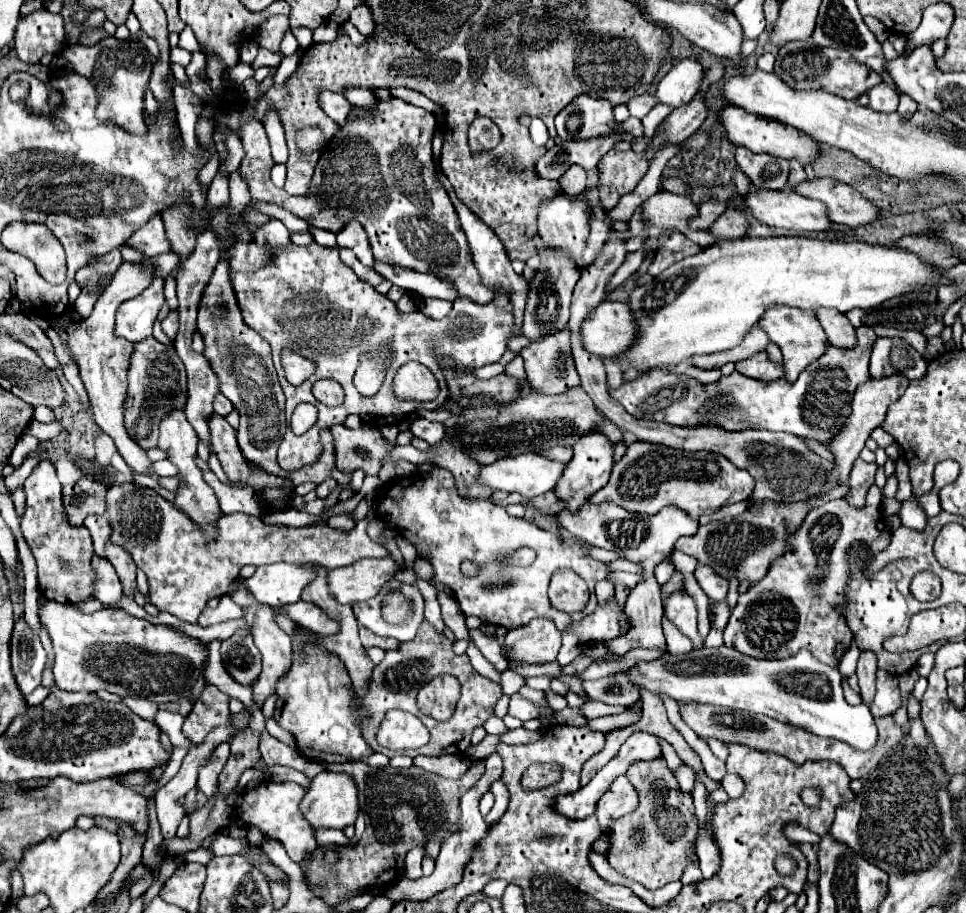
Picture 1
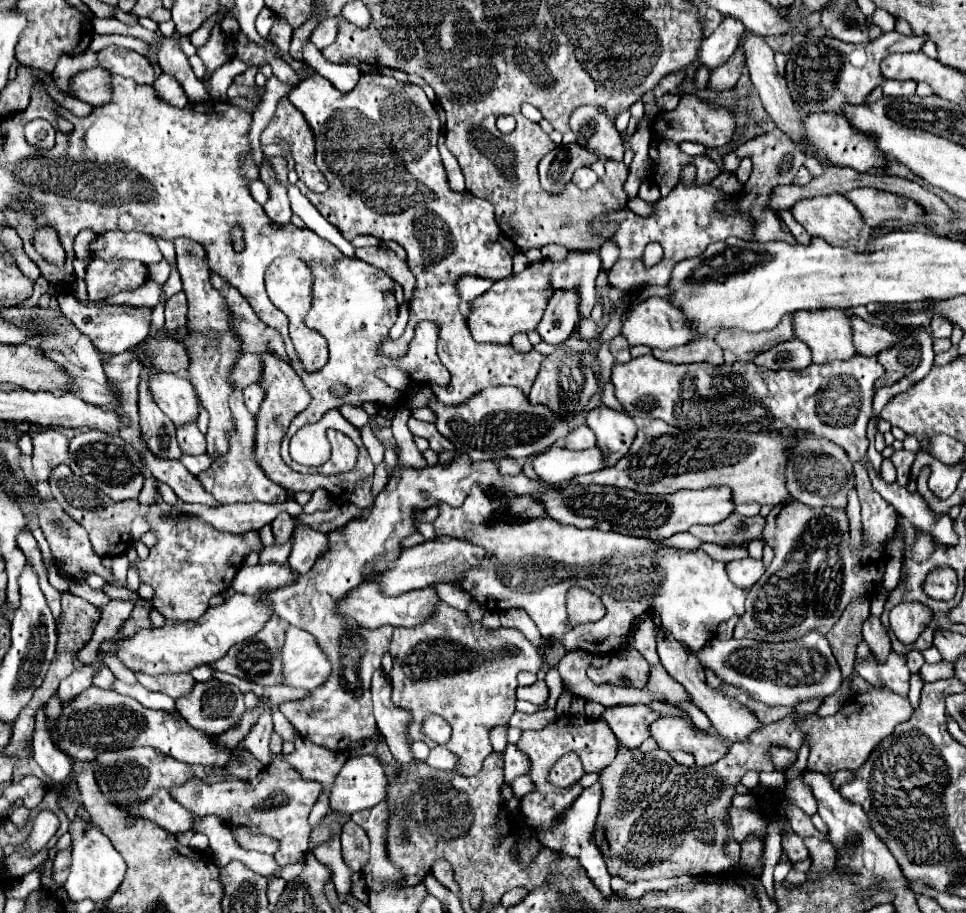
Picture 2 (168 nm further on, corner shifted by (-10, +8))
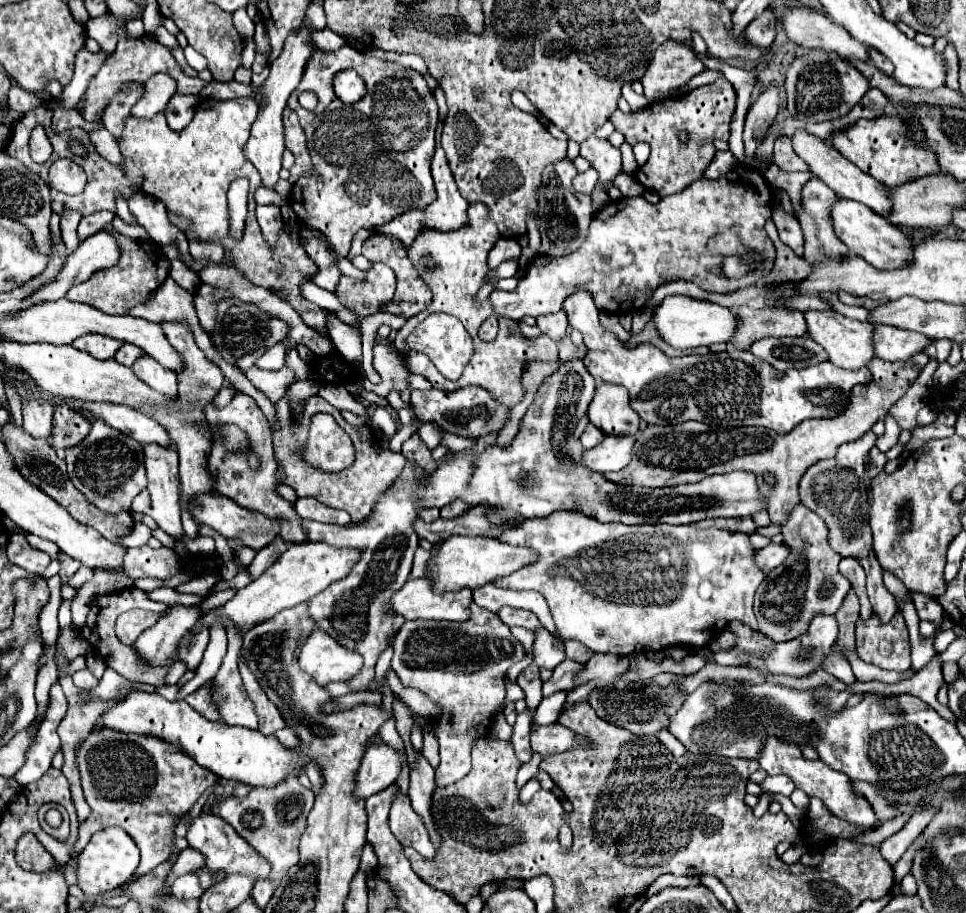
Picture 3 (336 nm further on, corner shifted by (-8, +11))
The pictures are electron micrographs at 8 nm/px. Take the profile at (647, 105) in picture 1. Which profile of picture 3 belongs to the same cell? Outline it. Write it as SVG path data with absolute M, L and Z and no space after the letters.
M624 142L620 146L620 151L622 153L622 170L629 175L635 174L638 167L634 158L632 146Z

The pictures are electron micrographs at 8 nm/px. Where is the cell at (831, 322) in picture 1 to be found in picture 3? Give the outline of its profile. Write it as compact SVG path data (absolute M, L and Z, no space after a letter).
M874 325L874 355L884 361L906 361L910 355L924 351L930 343L928 337L920 333L910 333L906 329L896 329L890 325Z

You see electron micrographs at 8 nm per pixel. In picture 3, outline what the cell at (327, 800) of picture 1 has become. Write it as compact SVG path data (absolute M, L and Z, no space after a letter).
M384 743L370 745L356 771L354 799L368 799L390 787L400 773L400 757Z

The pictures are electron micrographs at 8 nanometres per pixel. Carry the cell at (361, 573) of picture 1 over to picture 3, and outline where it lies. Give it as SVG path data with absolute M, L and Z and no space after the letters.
M448 537L438 547L432 547L424 577L430 579L434 593L442 593L448 589L462 589L462 587L474 591L490 583L494 577L508 575L534 561L536 561L536 553L532 549L512 547L500 543L494 537Z

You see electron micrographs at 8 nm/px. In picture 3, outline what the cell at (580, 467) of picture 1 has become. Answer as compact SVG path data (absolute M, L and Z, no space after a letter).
M600 383L590 401L588 417L604 435L634 437L638 433L640 417L630 409L628 393L620 385Z

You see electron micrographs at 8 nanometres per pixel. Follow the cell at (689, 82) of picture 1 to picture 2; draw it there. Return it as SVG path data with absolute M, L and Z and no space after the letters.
M726 16L722 24L714 30L714 34L702 42L700 62L710 66L710 70L724 64L730 58L730 54L738 48L740 34L744 32L746 28L740 24L740 20L732 20L730 16Z

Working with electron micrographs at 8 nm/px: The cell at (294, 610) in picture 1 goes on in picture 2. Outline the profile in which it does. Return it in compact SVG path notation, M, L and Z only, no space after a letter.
M368 582L368 584L358 586L356 590L352 590L344 600L340 600L338 612L342 616L352 616L364 628L380 628L386 624L412 628L416 624L424 624L424 620L428 620L428 616L432 616L432 612L436 610L438 602L440 602L440 598L438 598L438 592L434 588L414 590L414 592L402 594L402 596L388 596L388 594L380 592L380 588L376 588L376 584Z

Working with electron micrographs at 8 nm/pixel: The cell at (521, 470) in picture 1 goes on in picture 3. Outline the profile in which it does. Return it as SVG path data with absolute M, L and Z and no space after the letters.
M606 437L600 445L586 449L580 457L580 465L606 473L606 471L620 471L624 465L630 463L634 439L630 437Z

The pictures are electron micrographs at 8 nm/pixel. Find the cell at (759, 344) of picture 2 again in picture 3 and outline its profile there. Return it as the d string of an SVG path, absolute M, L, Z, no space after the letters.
M748 305L734 307L738 327L730 345L740 351L748 351L750 345L764 337L800 337L806 335L806 321L798 309L764 307L752 309Z

